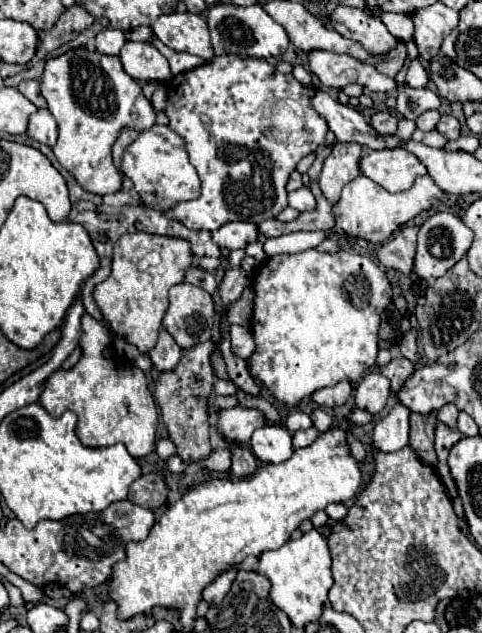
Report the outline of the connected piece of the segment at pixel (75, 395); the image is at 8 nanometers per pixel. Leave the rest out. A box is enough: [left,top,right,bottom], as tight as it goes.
[40,314,158,458]

